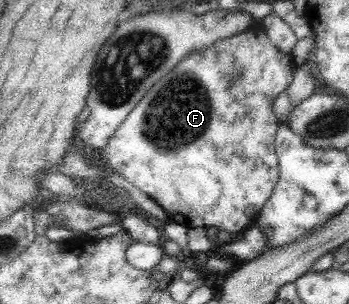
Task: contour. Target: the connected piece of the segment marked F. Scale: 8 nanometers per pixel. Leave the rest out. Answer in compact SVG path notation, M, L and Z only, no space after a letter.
M262 24L251 25L242 33L218 40L209 47L180 60L172 70L166 72L166 76L162 76L162 80L156 80L156 84L152 84L152 88L146 92L146 96L141 96L142 100L135 104L135 107L122 119L112 137L95 154L102 160L102 164L109 173L120 174L126 182L130 182L134 188L138 188L140 192L144 192L146 196L152 198L174 223L184 225L187 229L212 226L219 231L237 236L254 224L258 211L268 200L276 184L277 156L274 152L273 141L280 122L272 114L271 106L274 98L285 92L288 83L291 82L294 66L290 54L286 55L270 44L264 35Z

